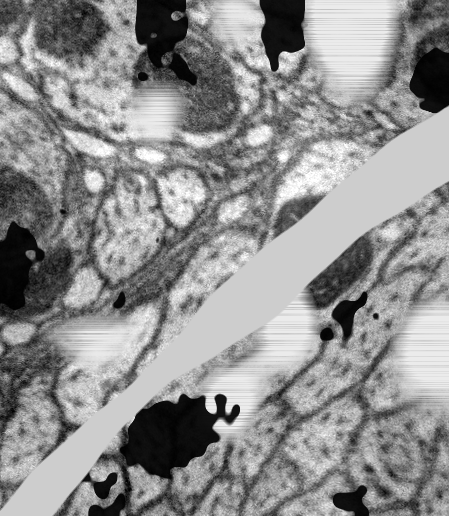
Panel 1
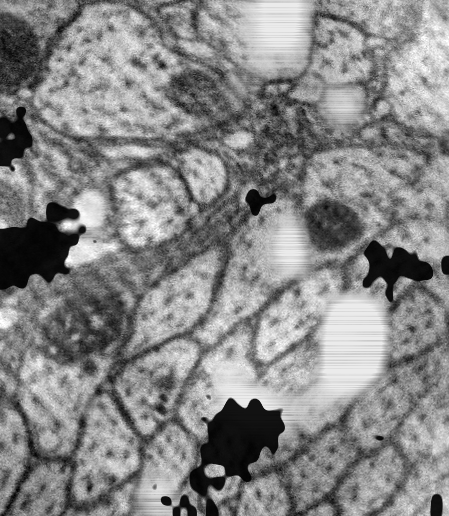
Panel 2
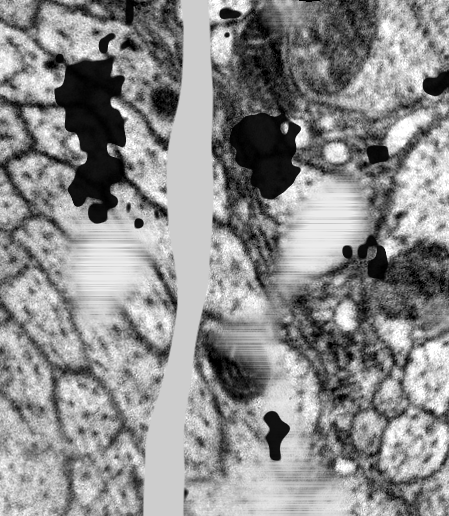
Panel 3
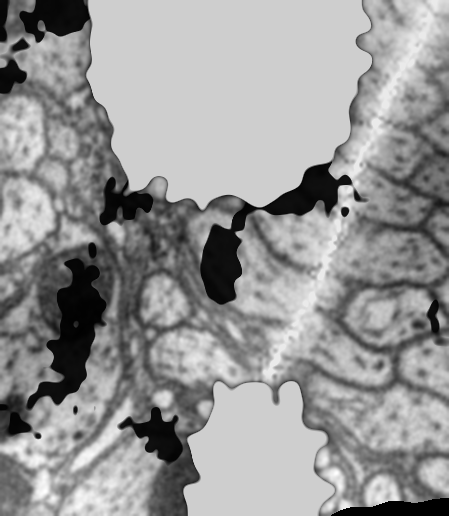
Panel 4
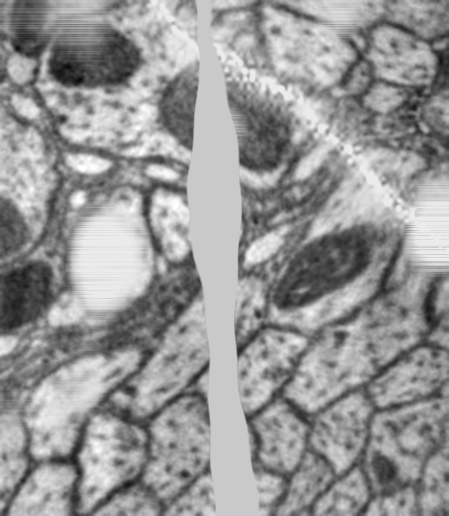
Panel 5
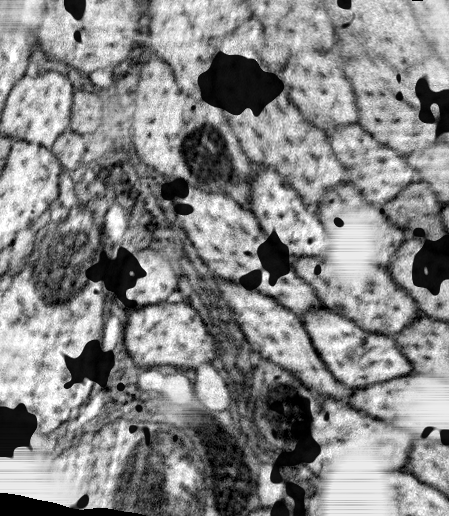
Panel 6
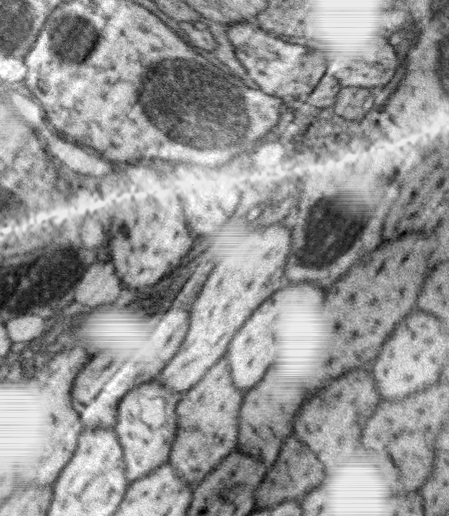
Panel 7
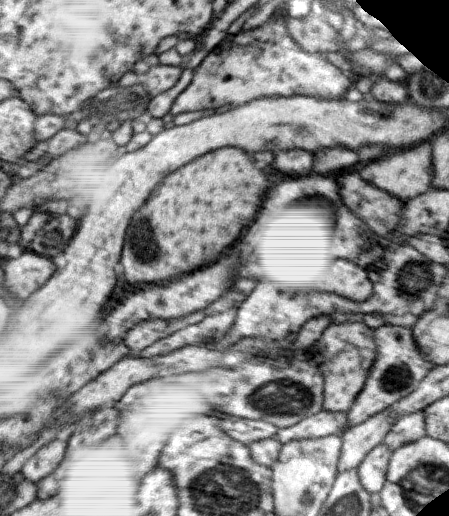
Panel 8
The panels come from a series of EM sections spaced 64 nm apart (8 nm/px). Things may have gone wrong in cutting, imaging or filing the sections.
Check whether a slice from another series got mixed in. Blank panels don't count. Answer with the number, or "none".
8

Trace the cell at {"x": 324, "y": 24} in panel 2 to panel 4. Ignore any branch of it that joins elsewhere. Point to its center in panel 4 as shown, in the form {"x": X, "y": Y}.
{"x": 14, "y": 138}

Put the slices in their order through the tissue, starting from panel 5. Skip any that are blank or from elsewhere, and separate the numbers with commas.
5, 1, 7, 4, 3, 6, 2

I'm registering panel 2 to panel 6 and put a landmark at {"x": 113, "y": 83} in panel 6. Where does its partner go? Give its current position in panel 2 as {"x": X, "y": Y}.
{"x": 383, "y": 125}

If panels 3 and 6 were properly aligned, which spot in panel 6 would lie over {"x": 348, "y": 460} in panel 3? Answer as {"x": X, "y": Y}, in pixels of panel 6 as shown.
{"x": 103, "y": 82}

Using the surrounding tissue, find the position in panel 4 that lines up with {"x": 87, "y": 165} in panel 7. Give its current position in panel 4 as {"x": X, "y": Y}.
{"x": 132, "y": 395}

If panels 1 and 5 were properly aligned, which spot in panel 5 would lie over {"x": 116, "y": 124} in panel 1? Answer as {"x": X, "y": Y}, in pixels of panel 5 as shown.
{"x": 125, "y": 140}

